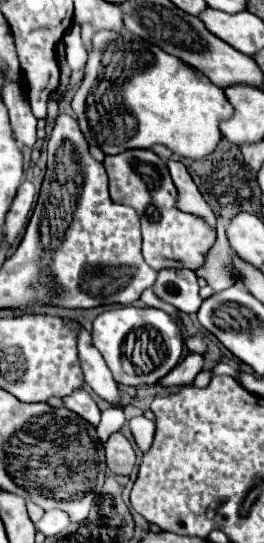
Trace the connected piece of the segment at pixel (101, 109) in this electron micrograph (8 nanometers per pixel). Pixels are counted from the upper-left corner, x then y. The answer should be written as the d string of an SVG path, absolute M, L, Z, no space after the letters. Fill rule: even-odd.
M99 30L93 36L93 52L85 66L85 78L75 92L71 106L77 114L81 132L89 144L97 144L105 154L119 154L127 148L151 148L153 144L165 144L173 154L181 158L207 158L213 154L221 142L221 120L233 116L233 106L225 98L225 92L219 86L213 86L205 74L193 70L179 58L169 56L161 48L137 38L129 32L111 32ZM119 76L131 76L123 82L119 92Z

